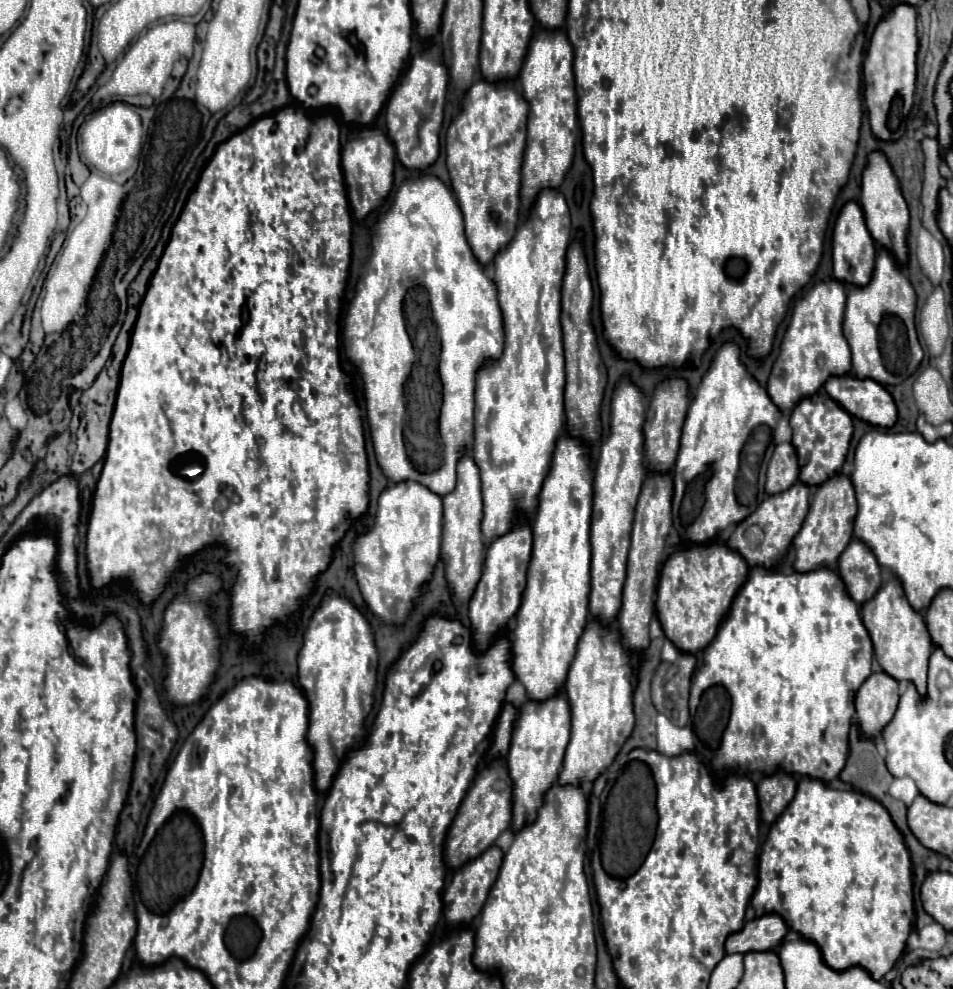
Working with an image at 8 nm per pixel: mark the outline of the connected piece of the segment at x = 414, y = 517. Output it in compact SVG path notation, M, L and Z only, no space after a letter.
M416 481L390 483L380 493L374 523L366 533L354 539L352 553L354 553L354 573L362 597L372 609L372 613L376 613L384 623L402 623L406 619L406 611L412 605L412 599L420 595L422 583L432 577L432 569L440 557L440 541L442 541L442 497L440 495L432 493L428 487Z

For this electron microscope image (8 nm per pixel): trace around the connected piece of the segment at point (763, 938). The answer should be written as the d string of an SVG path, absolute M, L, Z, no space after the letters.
M768 913L746 921L746 925L726 939L726 953L748 953L776 949L784 939L788 927L776 913Z

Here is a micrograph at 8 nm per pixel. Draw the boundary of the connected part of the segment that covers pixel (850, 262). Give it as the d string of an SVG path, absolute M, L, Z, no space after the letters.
M848 201L834 225L832 237L832 257L834 257L834 277L848 285L866 285L868 277L872 277L874 259L876 259L876 243L866 229L864 211L856 201Z

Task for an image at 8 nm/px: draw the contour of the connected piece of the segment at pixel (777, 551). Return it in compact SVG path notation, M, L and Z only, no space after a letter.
M802 481L794 483L790 489L782 493L766 497L754 513L750 513L744 521L738 523L736 531L728 539L728 545L736 549L748 561L750 567L778 565L788 545L792 543L794 535L800 531L800 525L804 523L804 517L808 513L808 501L810 501L810 487Z

